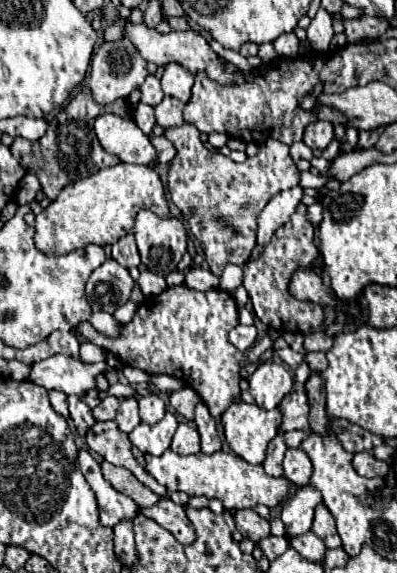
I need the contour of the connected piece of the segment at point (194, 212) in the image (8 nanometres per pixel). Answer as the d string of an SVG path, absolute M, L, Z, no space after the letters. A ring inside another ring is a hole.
M192 124L168 128L164 136L176 148L176 156L168 172L168 188L172 202L180 208L192 234L204 248L212 274L220 276L226 264L244 266L256 244L256 218L262 212L262 208L278 192L299 184L300 172L294 160L290 158L290 146L280 140L268 140L260 148L268 150L268 154L264 154L260 162L256 156L248 158L244 164L236 164L220 152L210 154L210 150L204 148L200 140L198 128ZM220 212L226 216L216 216Z

